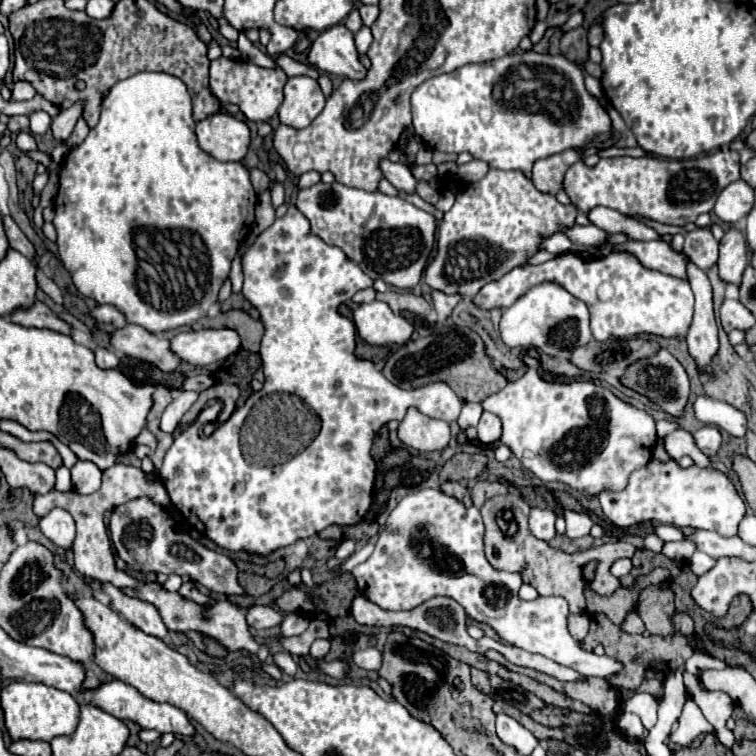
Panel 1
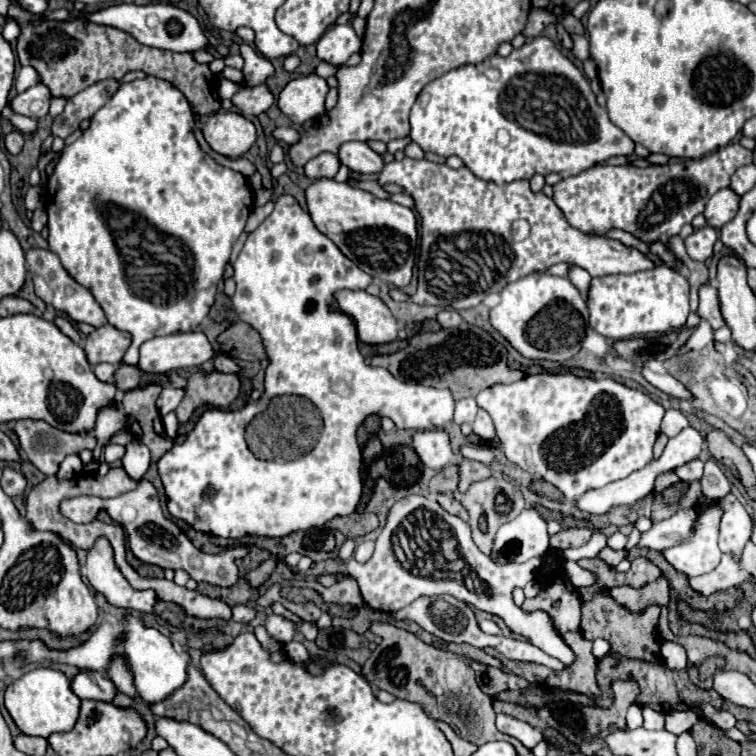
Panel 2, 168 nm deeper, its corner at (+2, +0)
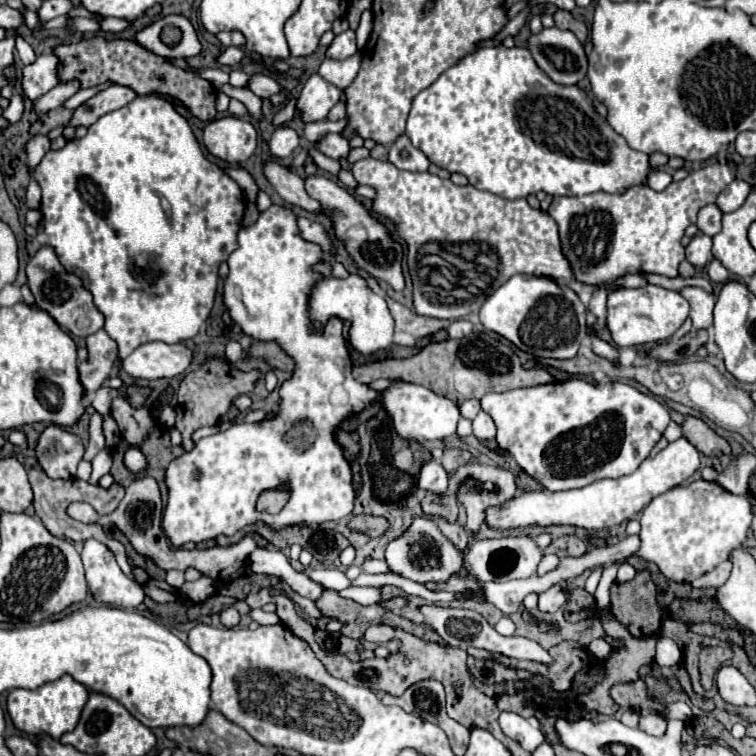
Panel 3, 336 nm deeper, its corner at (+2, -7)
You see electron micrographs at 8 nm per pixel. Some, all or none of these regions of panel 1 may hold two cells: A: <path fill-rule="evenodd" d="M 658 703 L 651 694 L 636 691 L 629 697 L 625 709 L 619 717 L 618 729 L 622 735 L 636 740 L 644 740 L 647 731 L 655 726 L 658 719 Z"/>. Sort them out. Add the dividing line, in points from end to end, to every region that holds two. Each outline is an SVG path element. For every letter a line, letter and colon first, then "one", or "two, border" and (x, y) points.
A: two, border (624, 711), (633, 712), (640, 719), (646, 731)

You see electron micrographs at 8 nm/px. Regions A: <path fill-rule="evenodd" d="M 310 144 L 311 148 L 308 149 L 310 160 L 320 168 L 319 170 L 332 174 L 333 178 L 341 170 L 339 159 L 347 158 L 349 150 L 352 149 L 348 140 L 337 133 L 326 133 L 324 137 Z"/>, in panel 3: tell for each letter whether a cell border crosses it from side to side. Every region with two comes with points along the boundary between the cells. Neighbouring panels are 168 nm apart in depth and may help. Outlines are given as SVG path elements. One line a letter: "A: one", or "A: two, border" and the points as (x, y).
A: two, border (311, 148), (315, 148), (338, 160)

